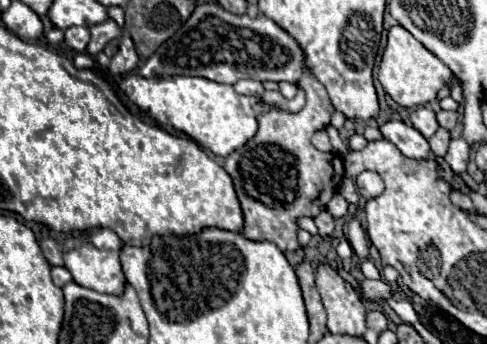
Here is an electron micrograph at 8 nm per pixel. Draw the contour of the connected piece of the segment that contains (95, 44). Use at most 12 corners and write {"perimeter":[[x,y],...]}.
{"perimeter":[[112,18],[90,26],[90,56],[96,56],[106,42],[120,36]]}

